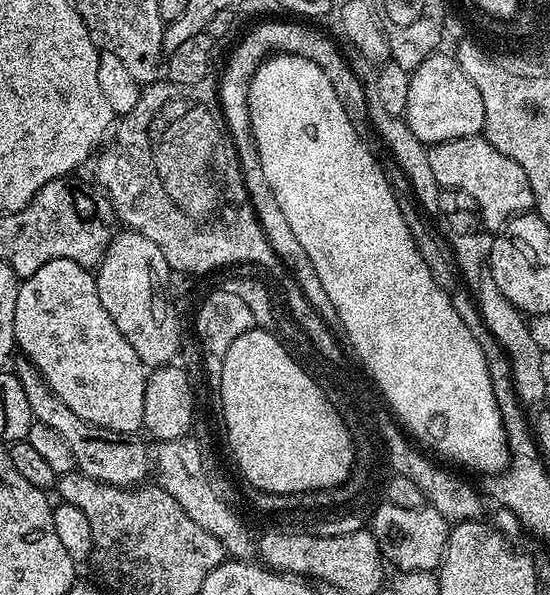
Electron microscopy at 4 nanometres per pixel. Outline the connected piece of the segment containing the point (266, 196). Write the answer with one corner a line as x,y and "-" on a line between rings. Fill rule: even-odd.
280,16
284,18
272,18
269,22
260,22
257,26
252,26
248,30
248,35
237,44
232,50
232,55
228,58
228,63
224,66
224,75
220,78
220,86
218,85
218,97
220,100
220,113
226,120
228,130
232,133
232,139
236,145
236,155
240,157
240,171
244,174
244,187
248,193
248,199
252,202
252,211
256,213
258,224
262,228
262,232
266,236
266,240
270,244
270,248
280,258
281,267
287,268
292,266
292,274
294,284
306,296
306,300
318,312
318,316
322,316
322,320
328,326
333,328
339,327
338,312
334,308
334,304
330,304
330,296
326,296
326,288
322,288
322,280
318,280
318,272
314,272
314,264
310,264
310,256
306,256
302,244
298,244
298,236
294,236
294,232
290,229
290,224
286,224
286,216
282,216
282,208
278,208
274,192
268,186
267,180
262,172
262,160
256,151
256,141
252,135
252,125
250,124
250,116
248,115
248,81
254,76
254,72
260,67
260,63
265,58
273,54
297,54
306,60
310,60
314,64
321,66
326,72
326,76
330,76
330,84
334,84
334,92
338,92
338,100
342,100
342,108
346,112
346,116
350,116
350,120
354,124
354,128
364,132
369,129
370,119
368,116
368,107
370,98
364,95
364,86
356,79
354,71
348,67
346,59
340,55
340,50
323,34
320,30
315,30
315,25
309,24
304,20
293,20
288,16

